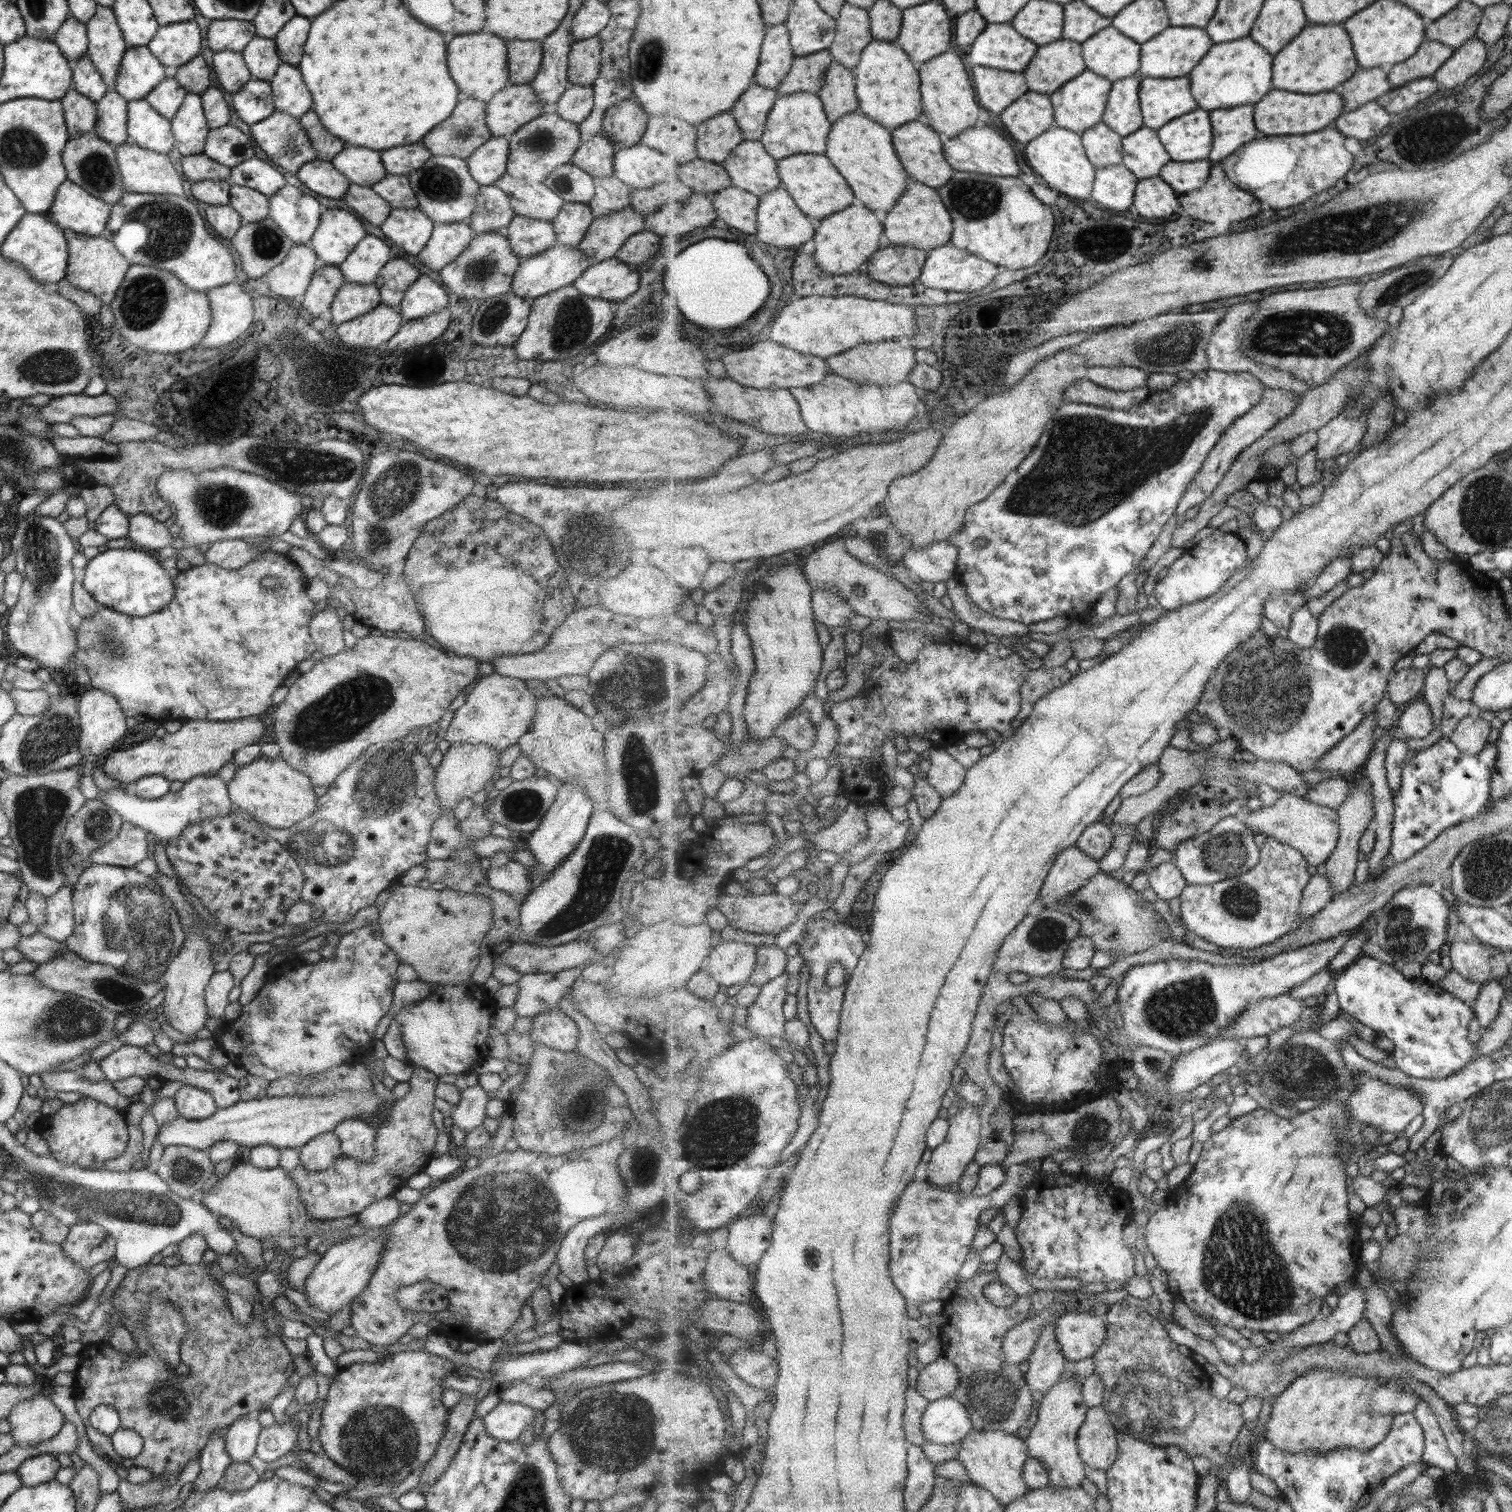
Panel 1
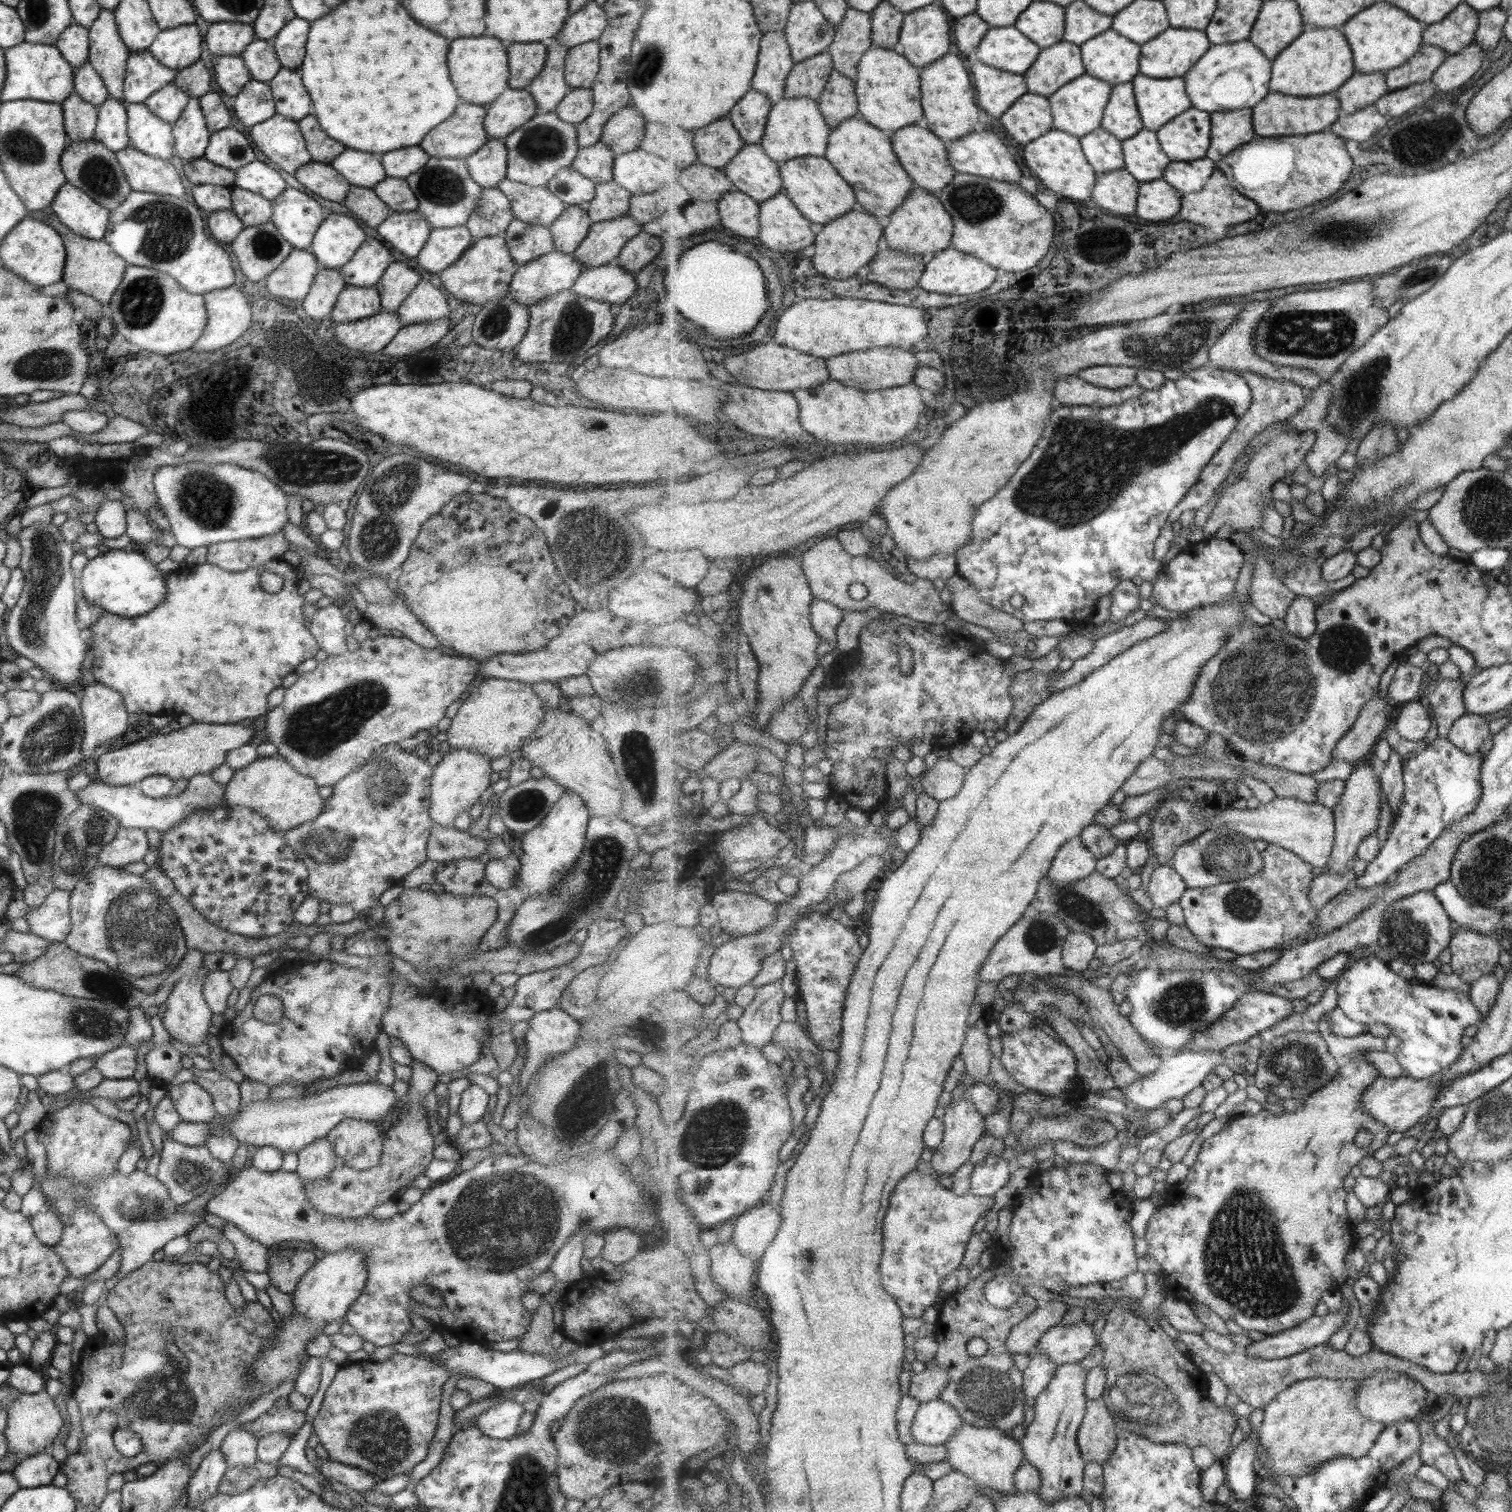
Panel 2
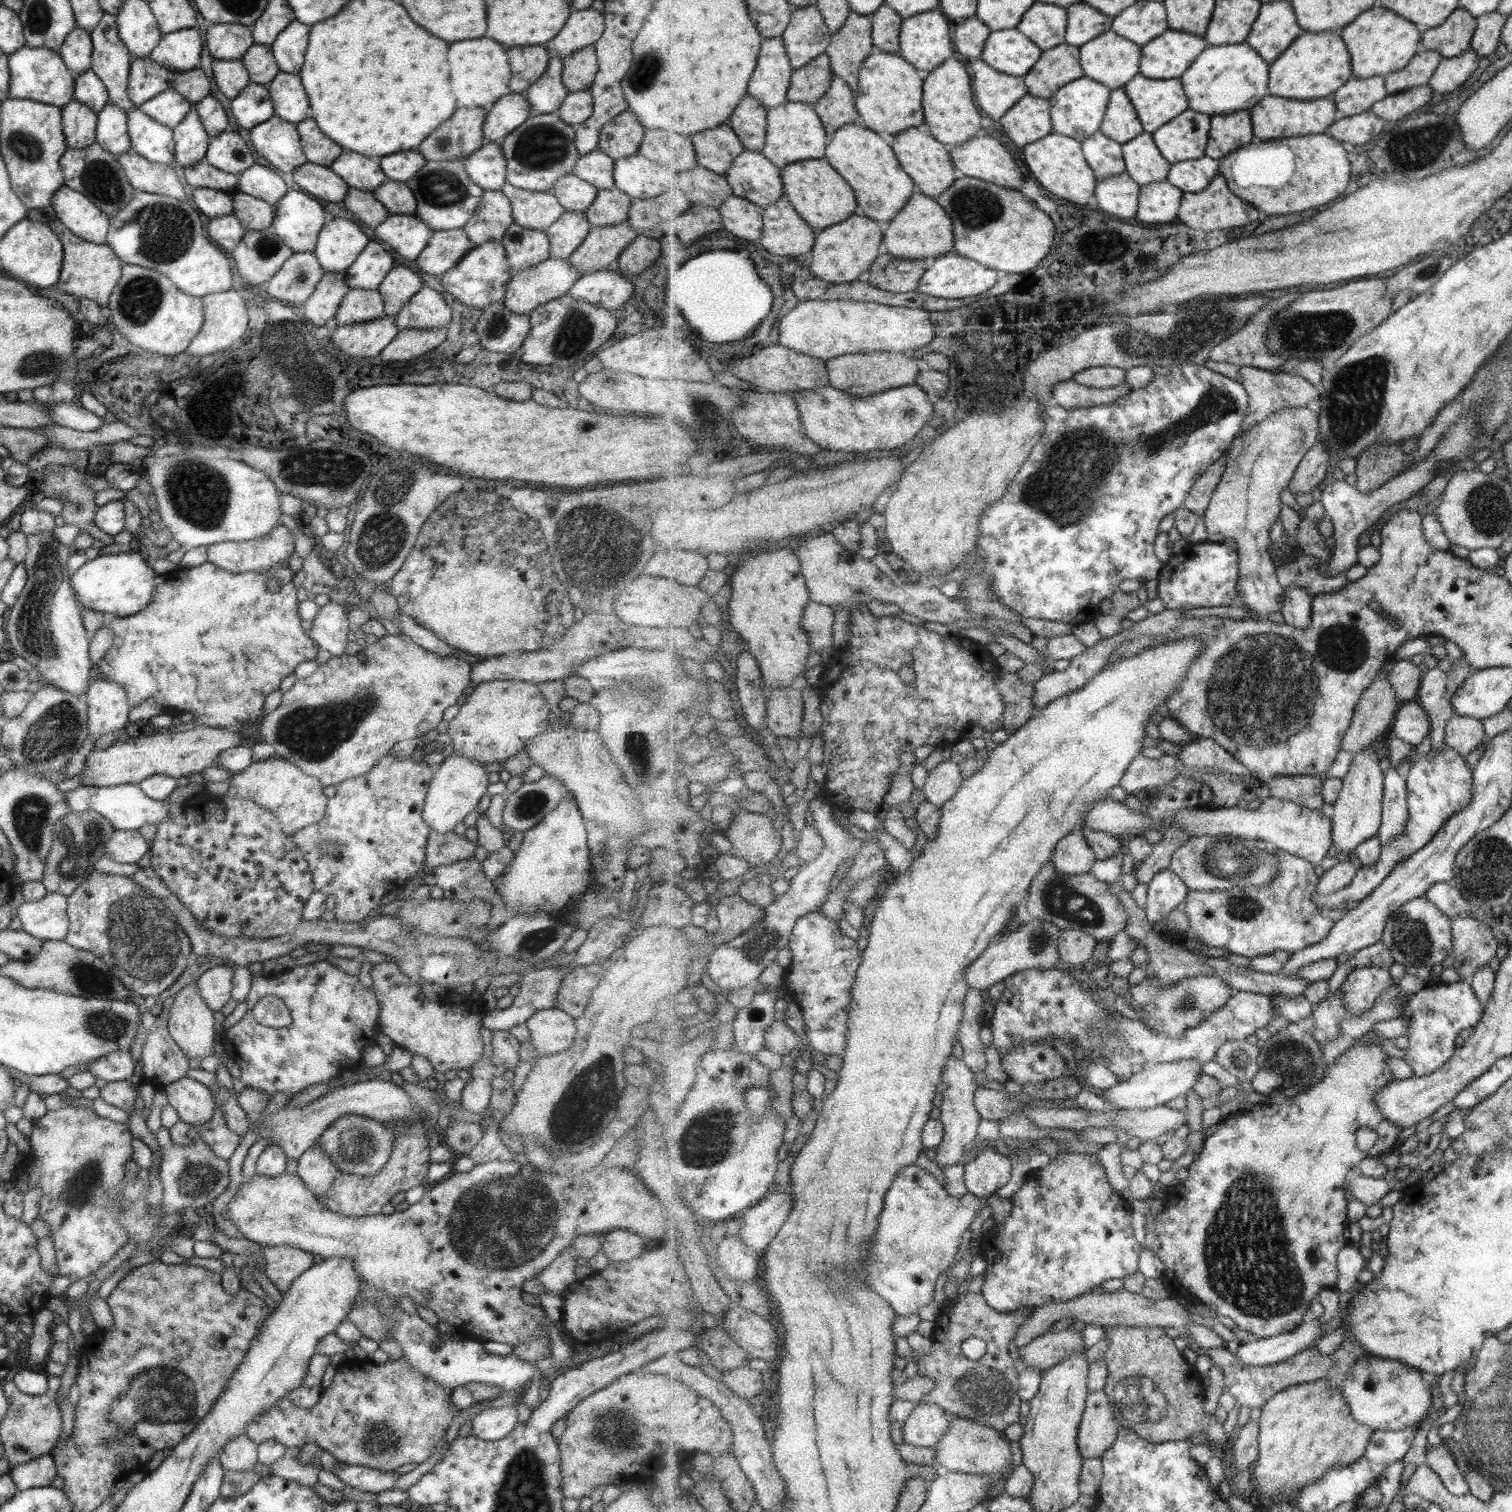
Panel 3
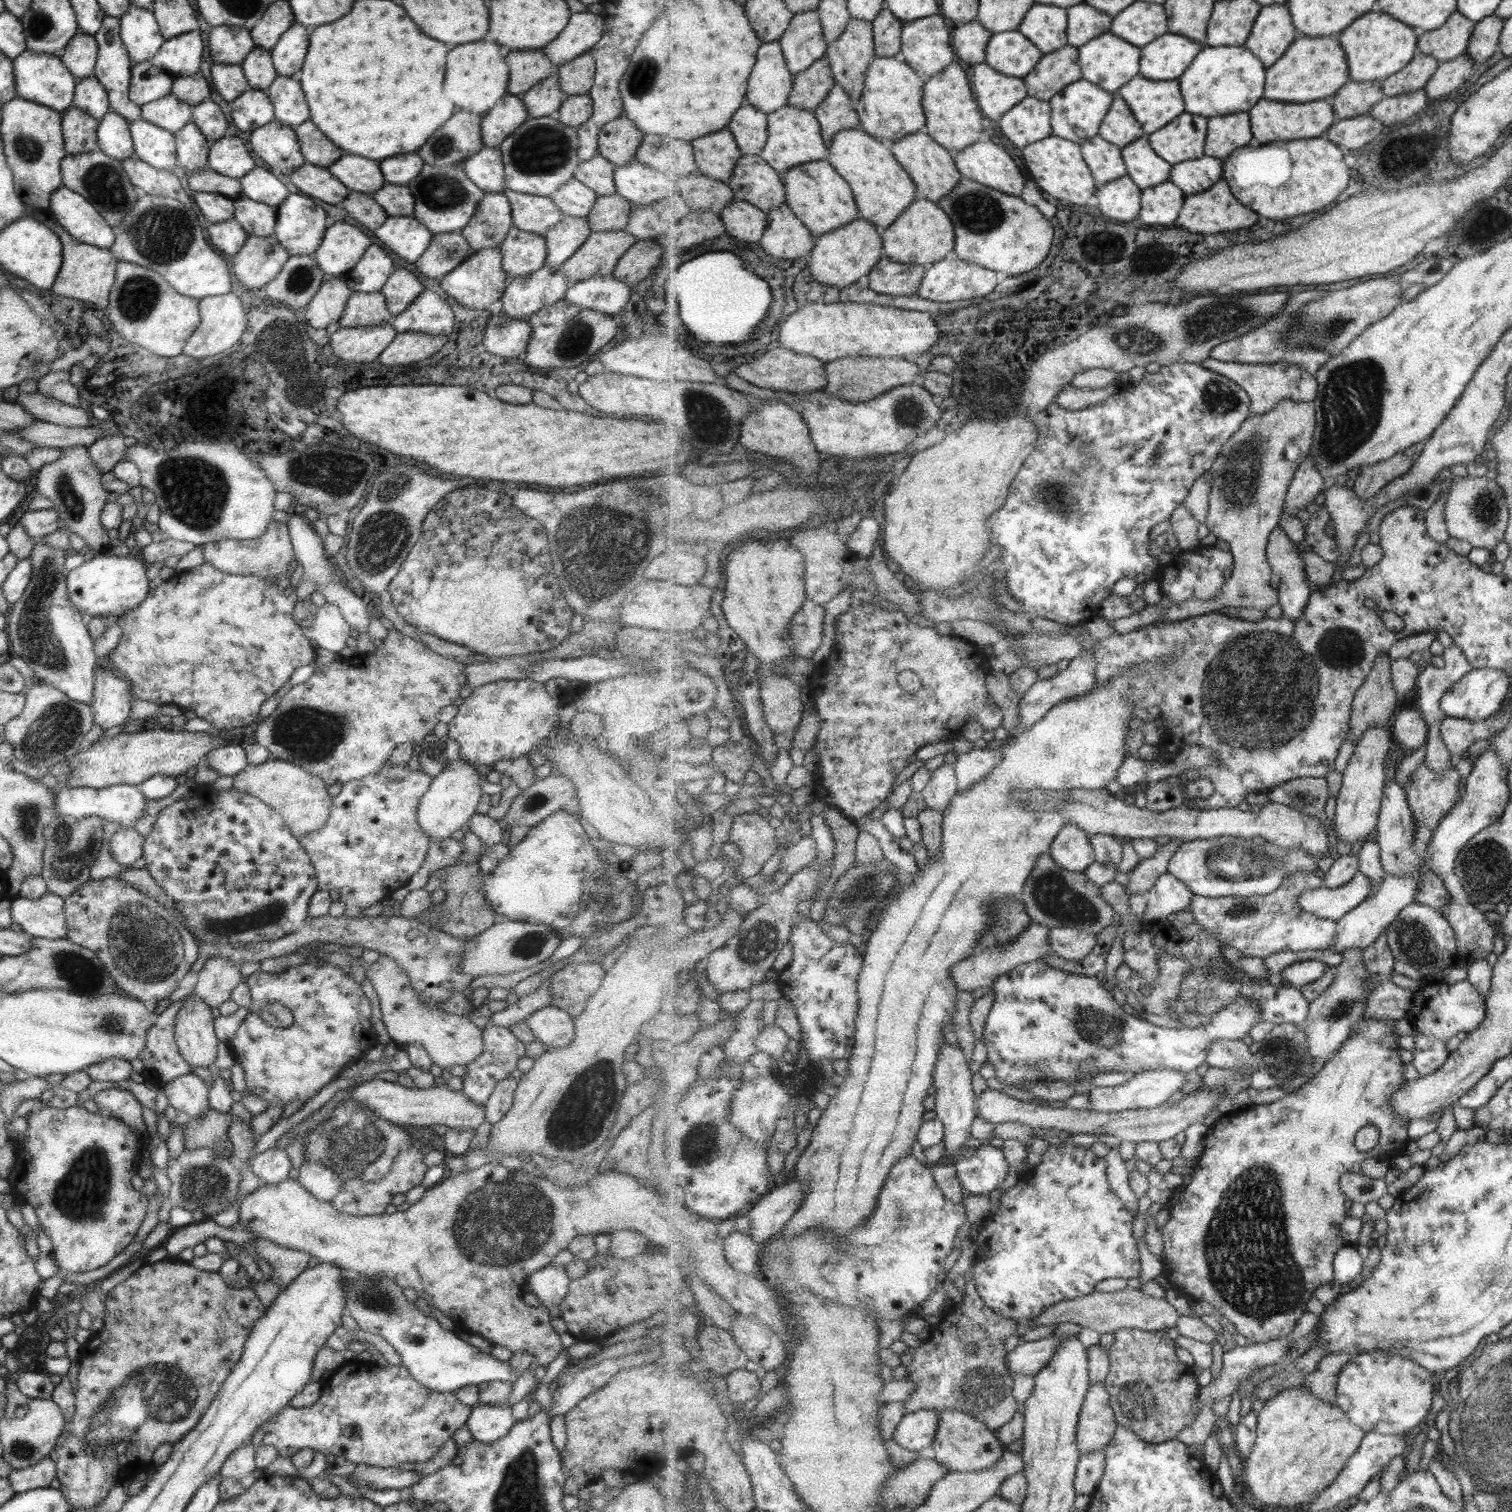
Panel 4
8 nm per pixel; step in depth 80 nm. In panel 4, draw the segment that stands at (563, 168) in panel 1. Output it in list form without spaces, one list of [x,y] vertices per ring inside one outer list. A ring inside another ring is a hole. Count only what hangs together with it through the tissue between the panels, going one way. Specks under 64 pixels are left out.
[[[566,180],[549,198],[562,216],[583,218],[589,214],[596,194],[578,180]]]

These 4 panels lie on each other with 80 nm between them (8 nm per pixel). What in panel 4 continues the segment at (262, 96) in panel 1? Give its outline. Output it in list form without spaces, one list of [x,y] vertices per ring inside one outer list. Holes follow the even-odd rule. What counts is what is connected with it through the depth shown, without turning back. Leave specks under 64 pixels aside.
[[[249,88],[229,104],[231,122],[241,132],[251,132],[274,118],[271,101],[263,91]]]

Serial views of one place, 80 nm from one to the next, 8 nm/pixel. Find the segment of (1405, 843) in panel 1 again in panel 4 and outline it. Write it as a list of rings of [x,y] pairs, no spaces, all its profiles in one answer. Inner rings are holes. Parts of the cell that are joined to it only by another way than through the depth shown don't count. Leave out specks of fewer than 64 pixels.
[[[1454,757],[1452,768],[1446,770],[1446,772],[1433,772],[1432,768],[1428,768],[1428,764],[1424,762],[1417,769],[1406,789],[1417,827],[1415,838],[1426,845],[1431,842],[1436,828],[1440,826],[1441,820],[1445,819],[1449,811],[1455,808],[1461,792],[1463,792],[1459,791],[1463,786],[1459,784],[1459,774],[1457,773],[1457,768],[1454,767],[1455,761],[1456,758]],[[1359,871],[1353,880],[1337,888],[1327,886],[1302,892],[1298,903],[1307,913],[1327,920],[1339,921],[1352,912],[1367,898],[1372,889],[1372,880]]]

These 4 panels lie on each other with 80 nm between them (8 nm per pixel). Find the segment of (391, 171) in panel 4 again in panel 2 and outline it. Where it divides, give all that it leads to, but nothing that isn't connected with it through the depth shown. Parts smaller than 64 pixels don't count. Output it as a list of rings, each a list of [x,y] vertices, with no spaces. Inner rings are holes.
[[[413,146],[413,148],[399,148],[395,152],[387,152],[379,158],[379,161],[387,177],[406,179],[410,174],[423,168],[428,158],[423,150]]]

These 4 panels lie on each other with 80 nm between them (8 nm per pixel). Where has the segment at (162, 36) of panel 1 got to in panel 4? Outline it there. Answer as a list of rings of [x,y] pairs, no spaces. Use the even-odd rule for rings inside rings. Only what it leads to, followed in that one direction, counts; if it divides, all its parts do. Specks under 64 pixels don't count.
[[[199,31],[184,32],[179,36],[171,36],[164,40],[158,48],[157,54],[151,58],[150,63],[173,78],[191,76],[200,72],[201,50],[203,50],[203,40],[199,38]]]

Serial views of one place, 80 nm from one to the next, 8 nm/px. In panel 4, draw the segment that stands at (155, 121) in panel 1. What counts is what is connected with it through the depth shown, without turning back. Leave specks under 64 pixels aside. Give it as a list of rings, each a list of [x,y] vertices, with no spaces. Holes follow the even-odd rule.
[[[142,118],[130,121],[128,127],[139,160],[157,170],[170,171],[177,165],[173,134]]]

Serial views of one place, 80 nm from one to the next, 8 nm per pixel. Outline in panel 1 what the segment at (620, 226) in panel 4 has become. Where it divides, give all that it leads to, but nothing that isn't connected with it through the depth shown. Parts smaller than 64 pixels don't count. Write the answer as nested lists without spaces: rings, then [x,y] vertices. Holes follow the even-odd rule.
[[[614,176],[593,178],[592,181],[594,195],[587,205],[593,218],[617,212],[630,204],[631,189]]]

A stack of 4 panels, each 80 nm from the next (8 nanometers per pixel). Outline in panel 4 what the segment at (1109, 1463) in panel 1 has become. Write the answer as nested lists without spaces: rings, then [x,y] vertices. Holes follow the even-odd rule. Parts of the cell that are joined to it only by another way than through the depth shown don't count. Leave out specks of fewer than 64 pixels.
[[[1093,1383],[1086,1396],[1078,1424],[1077,1443],[1080,1452],[1106,1450],[1116,1438],[1119,1424],[1109,1394],[1103,1383]]]

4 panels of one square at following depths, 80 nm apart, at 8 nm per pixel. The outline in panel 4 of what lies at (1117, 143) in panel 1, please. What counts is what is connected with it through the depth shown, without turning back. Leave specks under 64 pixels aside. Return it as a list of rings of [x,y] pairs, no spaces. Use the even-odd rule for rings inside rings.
[[[1100,134],[1085,141],[1082,148],[1084,159],[1092,169],[1098,187],[1099,184],[1111,183],[1114,179],[1123,178],[1128,174],[1123,149],[1105,140]]]

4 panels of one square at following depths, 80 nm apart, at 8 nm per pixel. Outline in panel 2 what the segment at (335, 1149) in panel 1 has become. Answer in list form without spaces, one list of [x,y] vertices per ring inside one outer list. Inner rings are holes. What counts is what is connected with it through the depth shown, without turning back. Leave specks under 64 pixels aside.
[[[325,1138],[314,1140],[296,1155],[298,1163],[295,1172],[302,1180],[326,1178],[340,1164],[331,1143]]]

